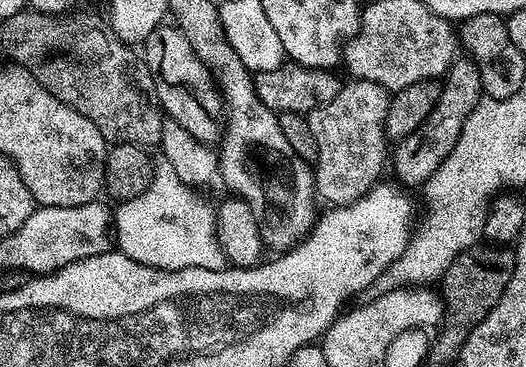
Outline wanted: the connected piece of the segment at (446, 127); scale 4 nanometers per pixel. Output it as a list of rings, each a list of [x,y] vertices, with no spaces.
[[[470,59],[452,61],[441,84],[443,86],[441,99],[437,99],[437,107],[433,107],[433,111],[429,111],[425,123],[421,123],[421,127],[417,127],[417,131],[413,131],[394,146],[393,165],[395,161],[396,177],[394,180],[400,186],[415,185],[415,187],[419,187],[431,178],[433,171],[437,171],[437,167],[441,167],[441,163],[449,155],[449,151],[453,151],[453,147],[457,147],[457,139],[461,139],[461,127],[465,127],[465,119],[469,119],[469,115],[476,109],[484,96],[481,75],[477,71],[475,62]]]

